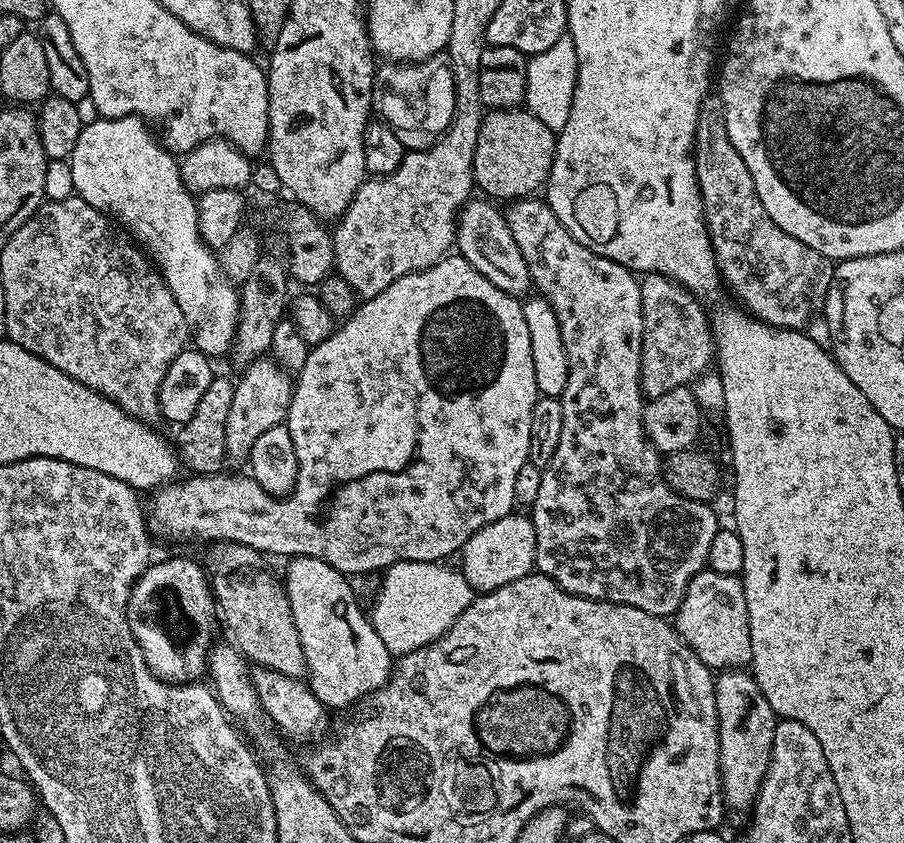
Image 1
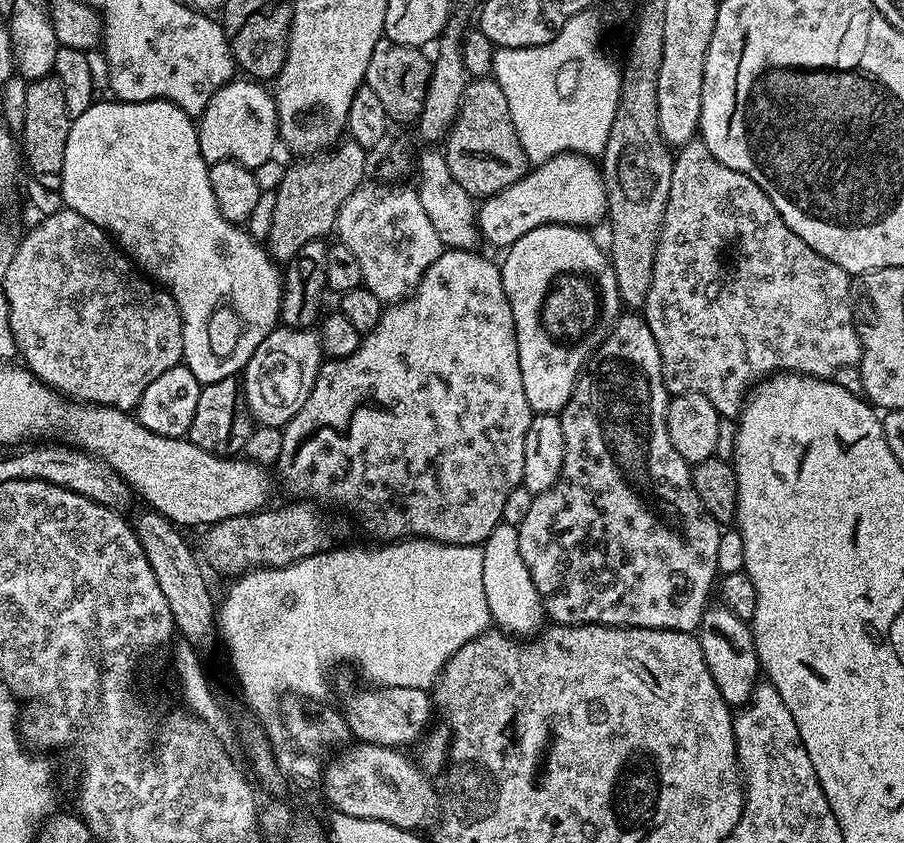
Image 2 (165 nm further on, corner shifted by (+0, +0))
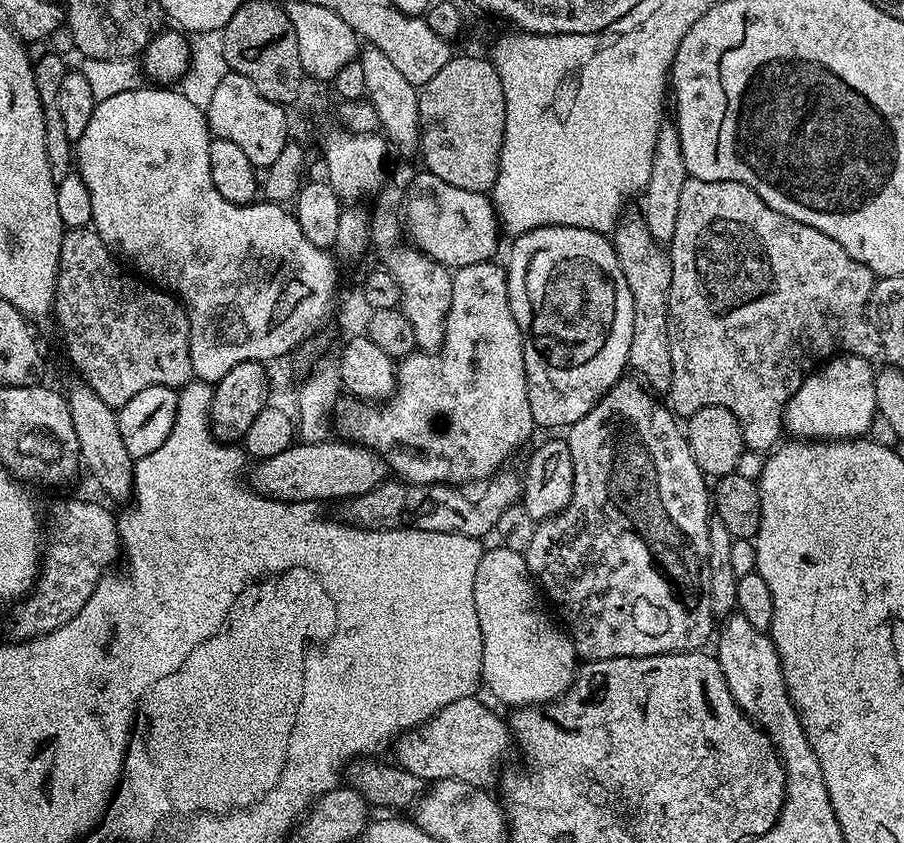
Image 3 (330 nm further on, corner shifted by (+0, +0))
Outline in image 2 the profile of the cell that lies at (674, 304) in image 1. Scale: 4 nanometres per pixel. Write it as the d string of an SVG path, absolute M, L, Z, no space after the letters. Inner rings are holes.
M692 139L675 153L670 178L670 194L664 211L664 224L660 227L660 237L656 243L654 254L654 270L650 278L650 294L642 309L644 320L654 334L654 342L658 342L658 350L662 358L662 378L666 390L672 395L702 394L714 402L714 410L718 410L721 418L739 417L743 412L746 397L761 380L775 376L778 372L798 372L801 376L819 376L832 378L844 367L853 367L860 363L860 334L858 320L852 317L852 280L853 277L842 266L834 266L818 250L810 250L786 222L778 214L774 202L746 174L738 170L730 170L730 166L722 166L710 150L706 150L706 142Z

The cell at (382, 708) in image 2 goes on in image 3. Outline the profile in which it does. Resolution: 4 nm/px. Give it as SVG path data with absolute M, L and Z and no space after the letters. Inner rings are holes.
M475 695L458 698L458 702L450 702L450 706L431 716L425 724L397 736L394 741L395 763L425 782L457 780L491 789L491 784L500 776L508 747L511 749L514 741L505 717L503 720L476 699Z

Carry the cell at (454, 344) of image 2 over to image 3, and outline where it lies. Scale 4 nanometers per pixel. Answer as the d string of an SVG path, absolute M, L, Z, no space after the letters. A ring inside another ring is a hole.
M496 262L487 264L475 264L474 266L462 266L451 273L452 301L446 314L444 323L444 345L438 352L415 351L411 356L399 361L396 370L396 390L383 402L369 402L355 398L337 399L334 405L334 428L339 435L349 442L364 445L371 452L377 452L384 459L385 465L392 468L399 479L410 484L455 484L467 485L467 480L487 481L505 467L504 464L528 439L532 436L534 425L530 414L530 394L526 382L526 362L524 361L524 339L522 330L510 310L510 298L508 297L508 273Z

